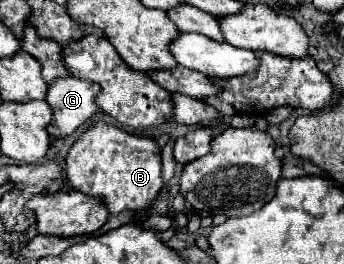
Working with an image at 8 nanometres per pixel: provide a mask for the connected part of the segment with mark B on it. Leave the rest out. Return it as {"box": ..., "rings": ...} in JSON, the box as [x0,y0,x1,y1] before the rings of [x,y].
{"box":[66,121,164,215],"rings":[[[98,121],[94,127],[84,131],[68,151],[66,179],[72,189],[100,197],[112,215],[122,211],[146,211],[164,187],[158,143],[150,137],[138,137]]]}

